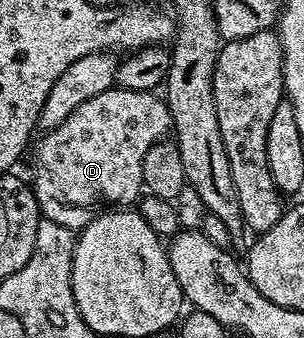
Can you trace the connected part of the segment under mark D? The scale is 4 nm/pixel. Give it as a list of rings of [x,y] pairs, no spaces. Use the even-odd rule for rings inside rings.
[[[121,87],[103,91],[98,93],[98,97],[90,97],[90,101],[82,101],[82,105],[78,105],[78,109],[62,121],[62,125],[41,134],[40,144],[36,147],[36,168],[30,174],[30,186],[43,218],[79,232],[81,227],[96,218],[98,209],[105,205],[132,205],[141,198],[144,186],[142,161],[148,150],[167,136],[164,134],[172,131],[167,102],[158,96],[151,91],[127,91]]]

